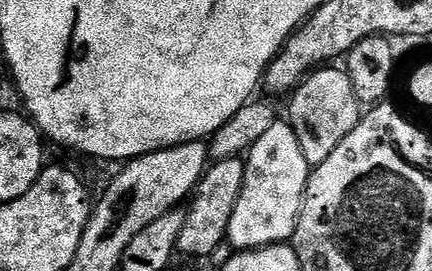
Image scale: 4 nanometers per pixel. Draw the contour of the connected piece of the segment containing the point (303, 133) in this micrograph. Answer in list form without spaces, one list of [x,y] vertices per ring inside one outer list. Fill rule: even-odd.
[[[330,69],[315,70],[302,86],[293,92],[292,98],[289,100],[291,103],[288,122],[293,127],[296,137],[300,141],[300,149],[304,149],[304,157],[310,162],[311,168],[318,167],[324,161],[328,161],[328,157],[332,157],[332,149],[336,149],[336,145],[340,145],[340,141],[344,141],[344,137],[348,137],[348,133],[356,130],[360,118],[360,104],[356,97],[356,89],[352,89],[352,81],[346,76],[345,70],[326,70]]]

